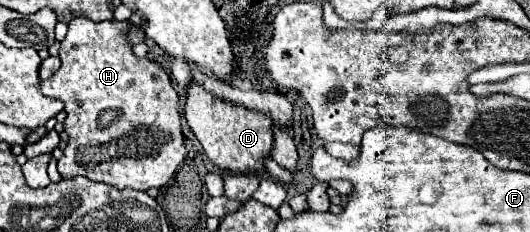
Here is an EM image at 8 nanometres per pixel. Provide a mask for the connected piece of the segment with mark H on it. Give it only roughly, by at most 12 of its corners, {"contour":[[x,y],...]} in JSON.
{"contour":[[71,20],[61,178],[165,186],[181,98],[129,22]]}

